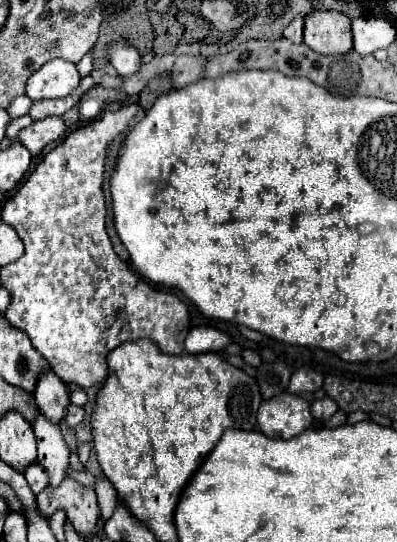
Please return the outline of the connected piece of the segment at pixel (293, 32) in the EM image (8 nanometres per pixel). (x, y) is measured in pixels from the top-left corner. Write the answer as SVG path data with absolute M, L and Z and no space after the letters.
M297 16L291 24L289 24L289 28L285 28L285 38L287 40L291 40L291 42L295 42L295 44L299 44L301 40L303 40L303 18L301 16Z

